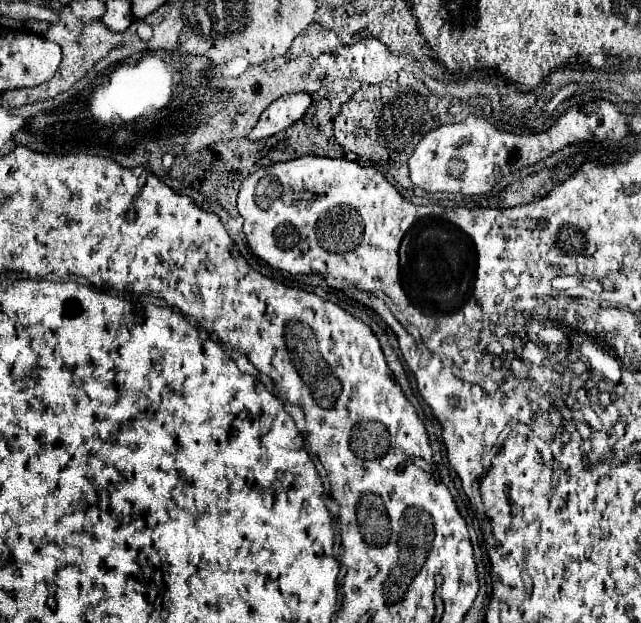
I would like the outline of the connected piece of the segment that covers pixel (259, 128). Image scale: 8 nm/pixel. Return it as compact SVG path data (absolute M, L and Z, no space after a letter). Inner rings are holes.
M292 93L276 99L270 103L264 113L260 115L258 123L250 131L248 139L264 139L272 137L284 129L288 129L292 123L296 123L306 109L310 107L310 95L308 93Z

